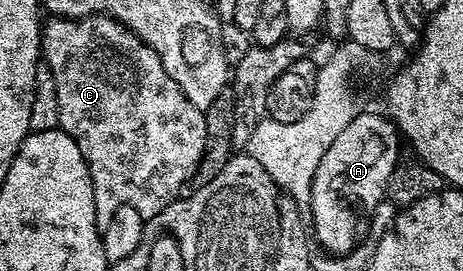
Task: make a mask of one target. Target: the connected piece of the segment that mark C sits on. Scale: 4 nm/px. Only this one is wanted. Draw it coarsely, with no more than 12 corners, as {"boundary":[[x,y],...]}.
{"boundary":[[110,16],[49,18],[57,122],[97,226],[158,216],[205,153],[205,114]]}

